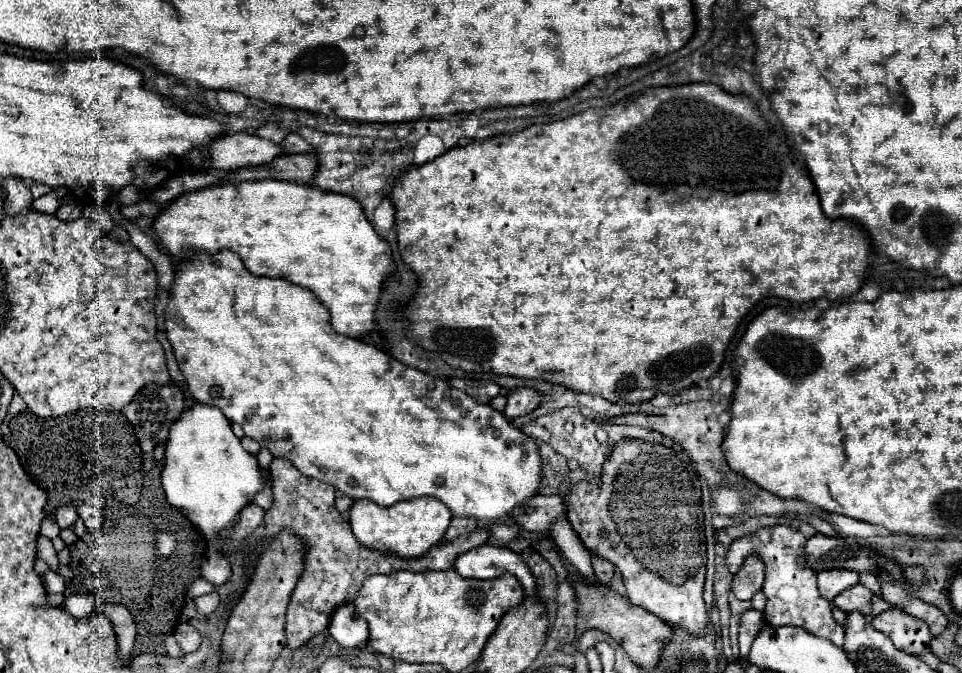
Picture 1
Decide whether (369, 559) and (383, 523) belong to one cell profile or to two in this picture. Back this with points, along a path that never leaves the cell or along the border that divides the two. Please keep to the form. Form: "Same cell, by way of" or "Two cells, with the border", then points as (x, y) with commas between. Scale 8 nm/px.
Two cells, with the border (349, 522), (352, 532), (364, 546), (383, 553), (394, 553), (402, 558), (423, 556), (426, 552), (430, 551), (430, 548), (441, 543)

